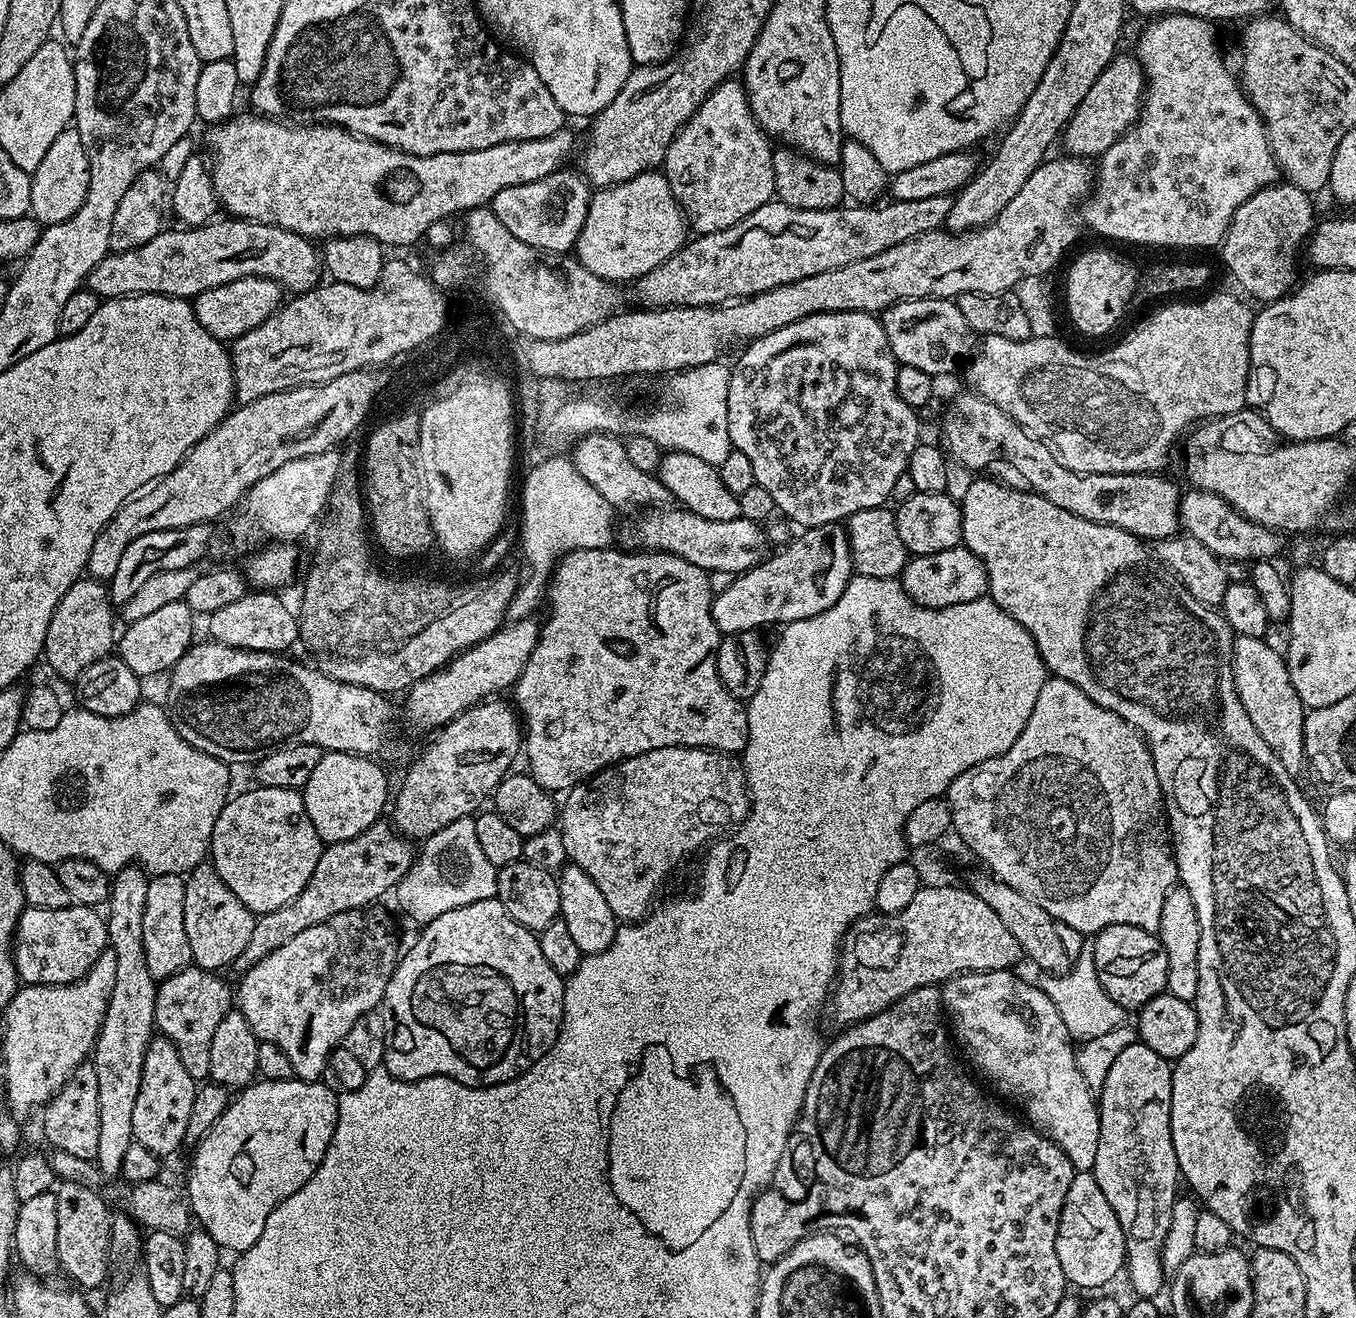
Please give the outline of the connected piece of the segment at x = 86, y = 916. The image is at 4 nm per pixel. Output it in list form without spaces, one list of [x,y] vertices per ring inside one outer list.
[[[68,904],[62,910],[25,907],[16,924],[14,959],[25,985],[69,984],[82,979],[108,947],[108,925],[95,907]]]

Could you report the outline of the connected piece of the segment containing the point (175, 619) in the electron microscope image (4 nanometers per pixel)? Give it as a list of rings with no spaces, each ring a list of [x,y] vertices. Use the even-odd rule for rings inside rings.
[[[184,599],[169,602],[146,618],[138,618],[138,622],[128,624],[118,636],[118,655],[134,674],[141,678],[156,676],[159,672],[167,673],[186,654],[194,643],[192,637],[192,620],[194,614],[190,606],[186,606]],[[120,648],[120,649],[119,649]]]

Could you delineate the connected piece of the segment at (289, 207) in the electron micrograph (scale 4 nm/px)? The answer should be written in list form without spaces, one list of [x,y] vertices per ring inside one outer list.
[[[251,111],[248,112],[242,113],[241,116],[233,114],[228,119],[221,120],[207,129],[208,148],[212,151],[212,160],[210,156],[212,189],[216,191],[219,207],[223,211],[225,208],[228,211],[225,213],[229,217],[278,226],[282,230],[290,230],[299,236],[307,236],[313,242],[325,242],[332,237],[341,236],[368,236],[384,246],[389,246],[389,244],[416,244],[439,220],[444,220],[447,216],[458,215],[457,217],[459,217],[461,214],[466,214],[471,208],[483,208],[491,205],[494,194],[498,194],[498,190],[506,190],[506,186],[522,186],[526,182],[538,182],[542,178],[561,171],[567,165],[564,163],[567,162],[568,155],[572,152],[572,136],[568,133],[568,130],[561,130],[550,134],[546,138],[511,140],[510,142],[502,142],[498,146],[486,146],[486,150],[466,150],[465,152],[443,152],[442,154],[430,154],[429,156],[415,156],[409,152],[403,152],[397,148],[367,140],[364,136],[355,136],[354,133],[348,132],[336,124],[308,122],[303,125],[305,128],[295,128],[294,125],[285,123],[283,119],[269,118],[253,114]]]

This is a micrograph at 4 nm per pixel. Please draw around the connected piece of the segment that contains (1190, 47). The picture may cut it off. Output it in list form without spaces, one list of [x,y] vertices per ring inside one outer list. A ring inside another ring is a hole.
[[[1173,12],[1157,15],[1145,24],[1148,25],[1145,26],[1144,33],[1141,34],[1140,41],[1137,42],[1136,49],[1134,49],[1136,59],[1144,68],[1146,81],[1140,117],[1125,136],[1118,138],[1118,142],[1114,142],[1114,146],[1110,146],[1110,150],[1106,150],[1104,155],[1099,157],[1098,175],[1095,177],[1094,187],[1082,205],[1082,220],[1085,225],[1088,223],[1098,235],[1109,236],[1112,240],[1125,240],[1128,244],[1153,244],[1156,248],[1213,247],[1212,249],[1215,249],[1223,241],[1224,235],[1228,233],[1228,227],[1238,206],[1242,206],[1242,202],[1246,202],[1250,194],[1258,194],[1258,190],[1277,183],[1282,173],[1272,153],[1263,118],[1256,112],[1256,107],[1249,100],[1248,93],[1244,91],[1237,73],[1233,69],[1232,72],[1228,69],[1228,64],[1224,61],[1223,54],[1220,53],[1220,44],[1216,41],[1215,30],[1212,29],[1215,28],[1213,21]]]

